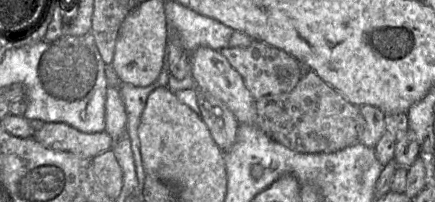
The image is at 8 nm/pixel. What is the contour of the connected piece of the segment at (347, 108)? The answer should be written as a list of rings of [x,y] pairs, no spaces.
[[[312,70],[305,71],[292,91],[256,99],[256,110],[257,126],[297,152],[334,153],[360,141],[363,127],[360,106],[349,102]]]

